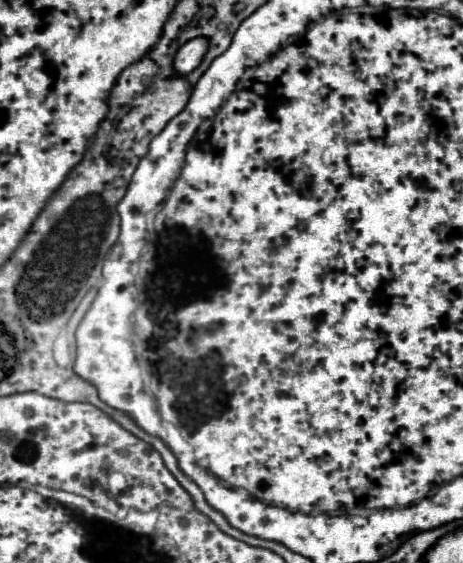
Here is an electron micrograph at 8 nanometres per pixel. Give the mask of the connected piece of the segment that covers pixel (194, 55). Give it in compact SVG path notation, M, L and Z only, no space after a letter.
M196 37L196 39L188 41L186 45L182 45L174 57L176 75L186 77L190 71L194 71L200 65L206 49L208 49L208 39L204 39L204 37Z

